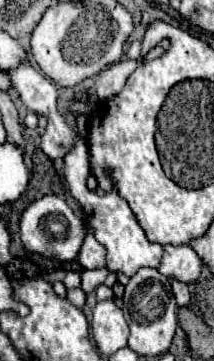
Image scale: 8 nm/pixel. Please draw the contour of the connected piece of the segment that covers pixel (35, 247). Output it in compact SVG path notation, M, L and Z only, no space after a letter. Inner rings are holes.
M54 194L42 196L40 200L32 202L20 218L22 244L26 246L26 250L38 252L42 256L52 256L52 258L70 262L76 258L84 236L86 236L86 230L84 230L82 220L70 210L70 206L62 198L58 198Z

